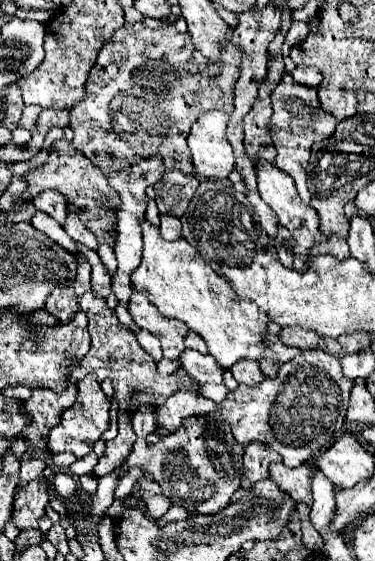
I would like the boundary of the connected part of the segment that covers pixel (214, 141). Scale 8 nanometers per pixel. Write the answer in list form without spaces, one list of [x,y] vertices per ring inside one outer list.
[[[222,110],[204,112],[188,134],[188,148],[198,174],[206,178],[228,178],[234,170],[234,152],[226,140],[228,114]]]

